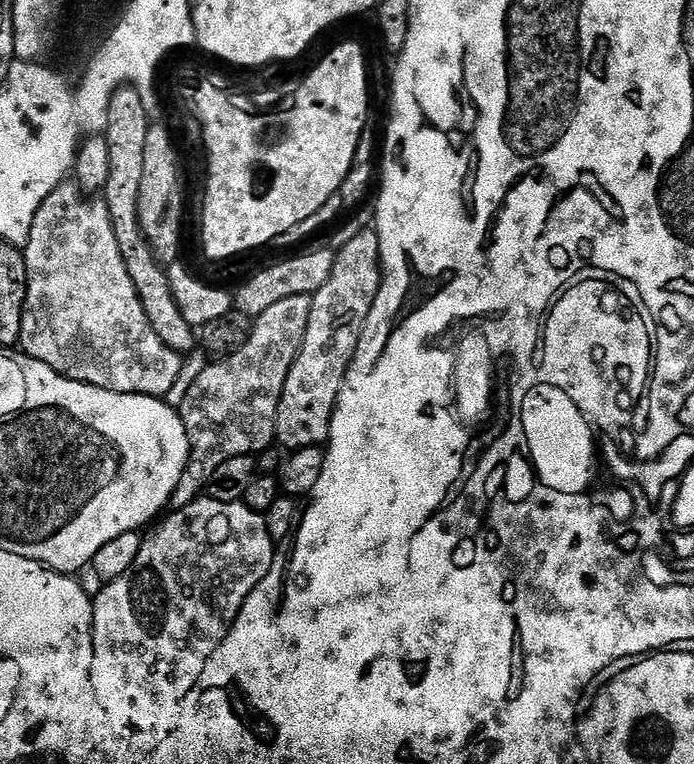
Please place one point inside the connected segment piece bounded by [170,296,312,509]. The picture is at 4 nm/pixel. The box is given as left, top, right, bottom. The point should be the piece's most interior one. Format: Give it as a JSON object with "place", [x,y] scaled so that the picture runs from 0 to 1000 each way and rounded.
{"place":[333,538]}

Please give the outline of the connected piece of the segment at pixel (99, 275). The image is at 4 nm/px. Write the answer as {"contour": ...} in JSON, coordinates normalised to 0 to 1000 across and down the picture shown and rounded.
{"contour":[[[108,240],[85,241],[72,259],[55,270],[49,296],[43,296],[43,312],[32,321],[32,329],[40,360],[27,448],[32,459],[97,497],[170,516],[241,520],[245,505],[256,500],[267,467],[245,458],[245,453],[222,437],[210,406],[205,406],[199,380],[193,380],[193,369],[187,369],[182,343],[176,343],[170,315],[164,313],[164,296],[159,291],[159,275],[148,260],[128,259]]]}

